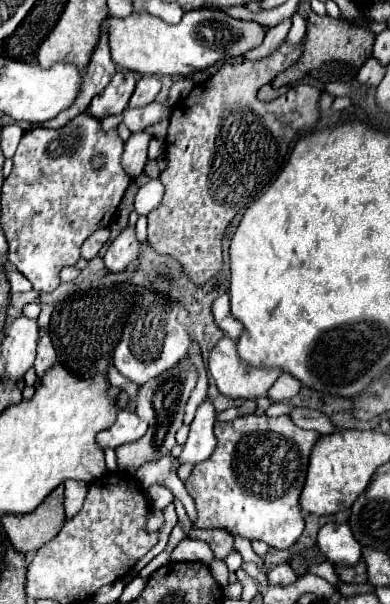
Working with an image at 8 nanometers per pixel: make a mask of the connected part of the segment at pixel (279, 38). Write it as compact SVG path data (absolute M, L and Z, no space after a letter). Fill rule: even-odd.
M286 19L286 21L282 21L280 25L270 27L270 29L266 31L266 39L264 39L264 43L262 43L260 47L248 51L248 53L244 55L244 59L248 59L248 61L256 61L256 59L262 59L262 57L268 57L270 53L274 53L276 47L286 39L286 33L288 33L290 25L292 25L290 19Z

